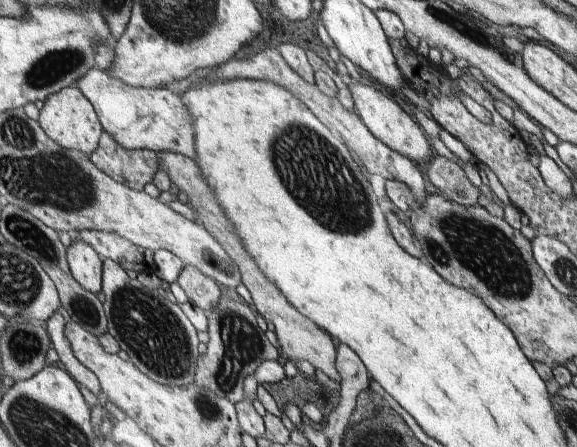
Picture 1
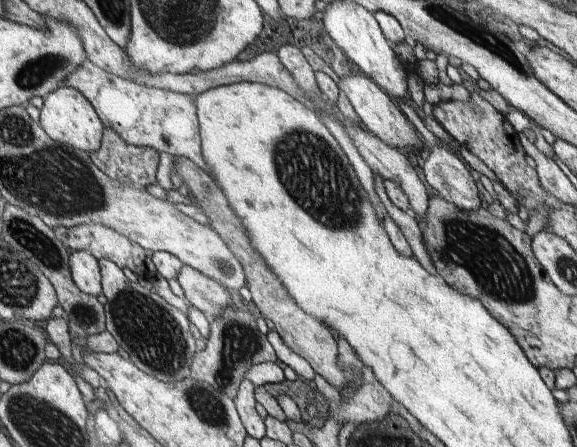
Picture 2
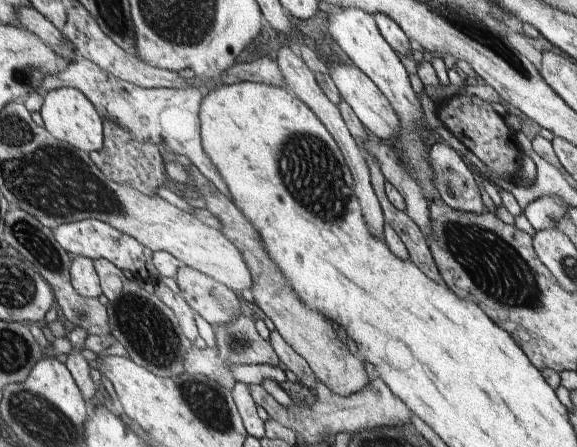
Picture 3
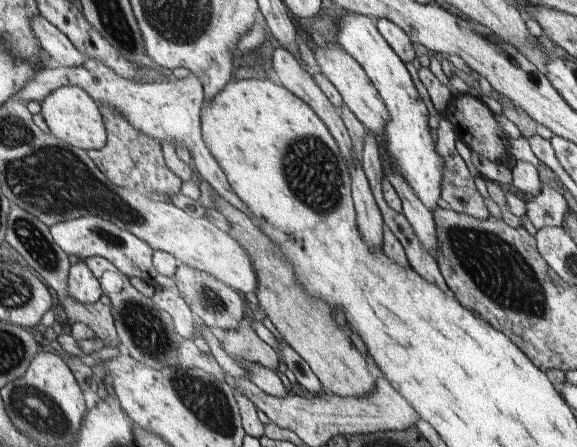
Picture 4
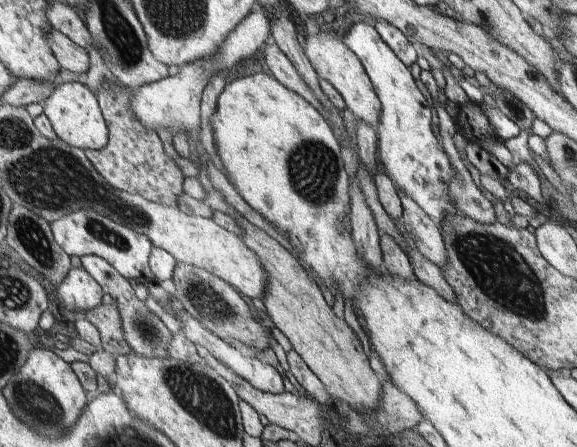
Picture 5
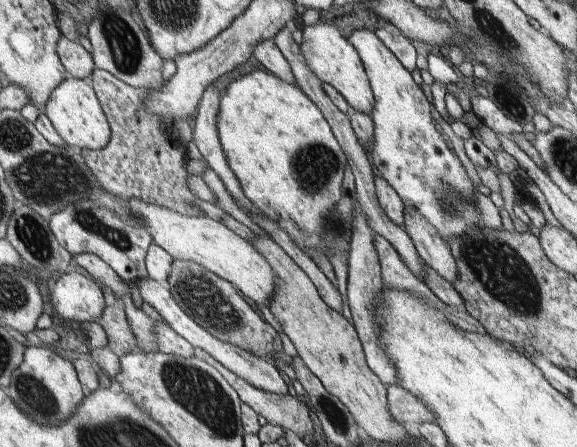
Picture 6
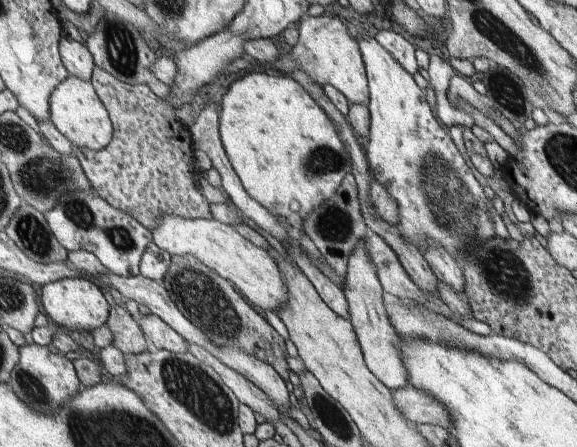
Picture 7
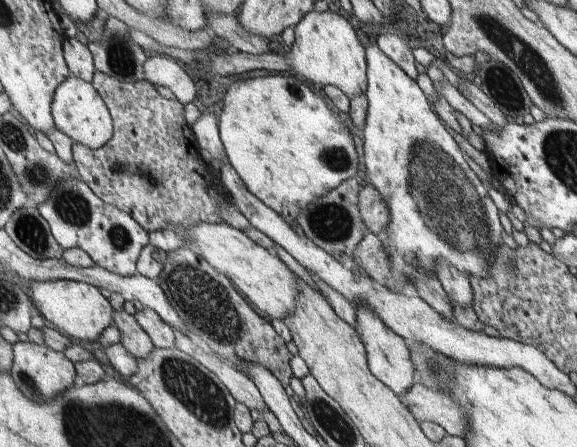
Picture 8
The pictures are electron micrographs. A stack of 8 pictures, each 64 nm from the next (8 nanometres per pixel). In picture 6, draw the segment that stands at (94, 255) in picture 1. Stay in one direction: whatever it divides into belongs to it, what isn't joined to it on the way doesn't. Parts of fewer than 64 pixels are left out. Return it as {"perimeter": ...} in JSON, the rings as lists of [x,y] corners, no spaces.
{"perimeter":[[[80,272],[66,273],[49,285],[54,312],[64,320],[96,322],[105,312],[104,296],[94,280]]]}

